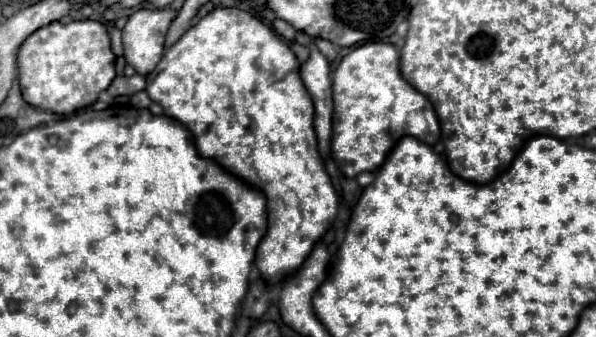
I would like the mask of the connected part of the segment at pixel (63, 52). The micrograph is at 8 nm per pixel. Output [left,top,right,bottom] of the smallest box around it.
[18,20,116,116]

